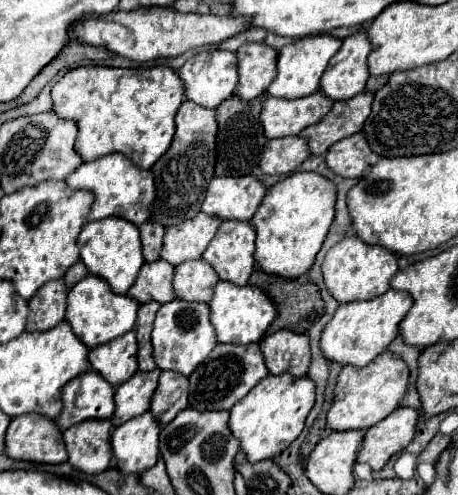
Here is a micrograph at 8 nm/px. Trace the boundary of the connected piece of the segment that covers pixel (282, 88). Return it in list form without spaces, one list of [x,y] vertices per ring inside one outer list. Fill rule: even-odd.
[[[307,36],[307,38],[295,40],[293,44],[283,46],[277,56],[277,78],[267,88],[267,94],[285,98],[285,100],[315,94],[319,90],[319,80],[327,68],[327,62],[335,56],[339,48],[341,48],[341,40],[333,36]]]

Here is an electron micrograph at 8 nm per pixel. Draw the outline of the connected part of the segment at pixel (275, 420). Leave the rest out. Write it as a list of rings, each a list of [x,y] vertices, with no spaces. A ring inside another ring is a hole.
[[[289,374],[265,376],[245,400],[239,400],[229,410],[229,430],[241,444],[249,462],[261,462],[267,458],[277,458],[303,430],[305,418],[315,404],[315,384],[309,378],[293,378]]]

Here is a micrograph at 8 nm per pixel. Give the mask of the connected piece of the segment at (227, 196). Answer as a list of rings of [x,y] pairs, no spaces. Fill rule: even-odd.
[[[253,176],[213,178],[201,210],[219,220],[251,220],[267,188]]]

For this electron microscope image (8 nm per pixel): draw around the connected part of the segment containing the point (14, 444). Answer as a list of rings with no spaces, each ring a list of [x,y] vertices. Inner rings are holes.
[[[37,414],[11,418],[5,438],[5,454],[11,460],[37,464],[61,464],[67,460],[61,430],[51,418]]]

